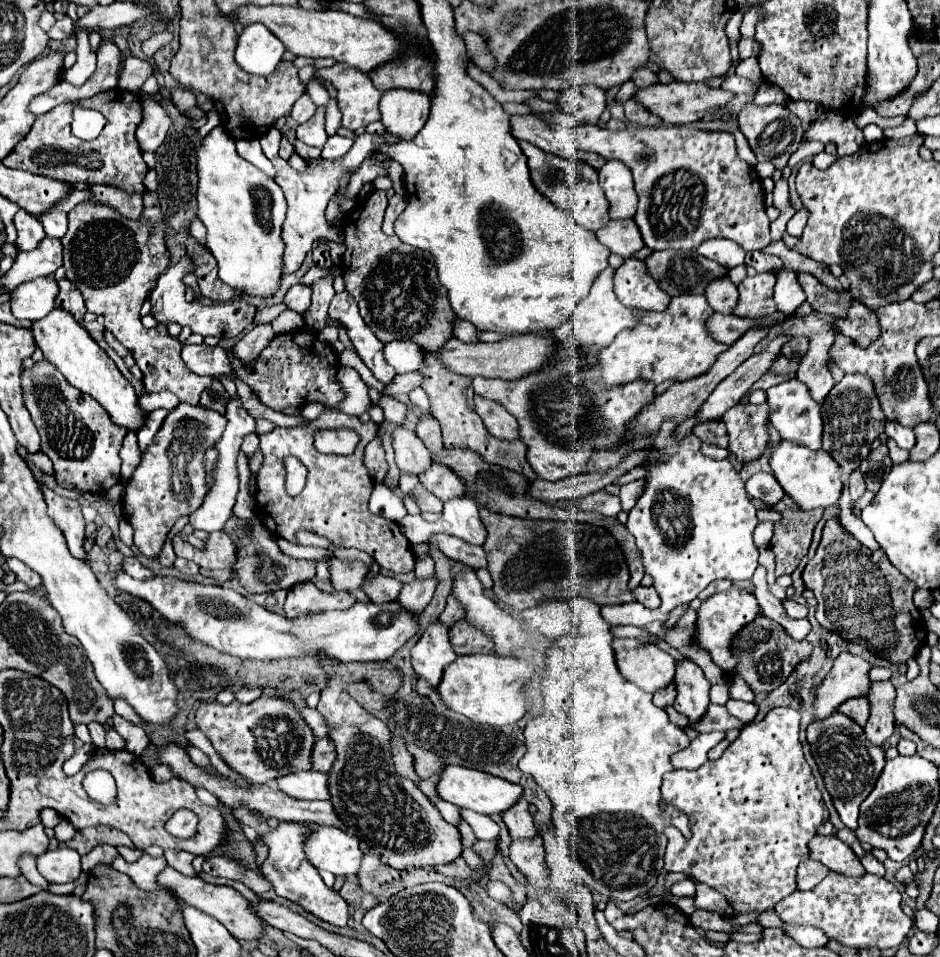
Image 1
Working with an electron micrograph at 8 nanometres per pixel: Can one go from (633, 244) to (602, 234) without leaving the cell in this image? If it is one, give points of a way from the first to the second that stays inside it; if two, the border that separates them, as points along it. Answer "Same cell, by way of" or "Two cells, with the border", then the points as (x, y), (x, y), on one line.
Same cell, by way of (618, 244)

